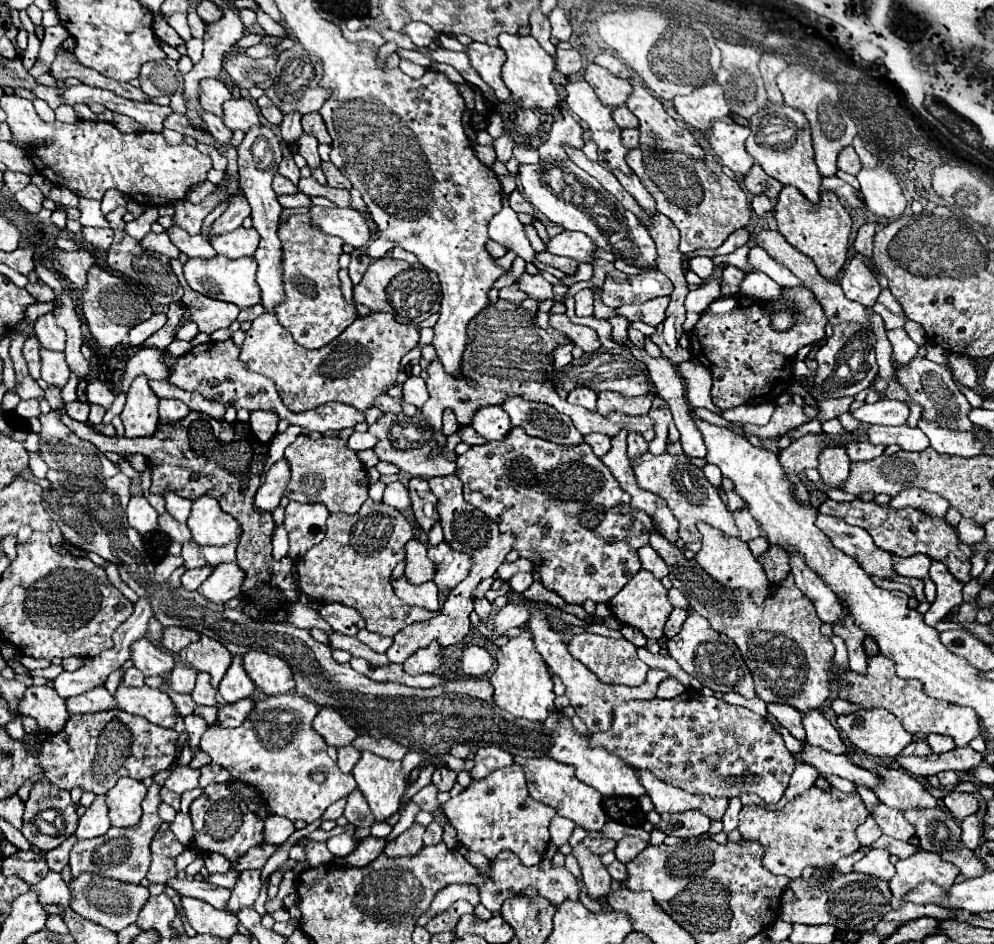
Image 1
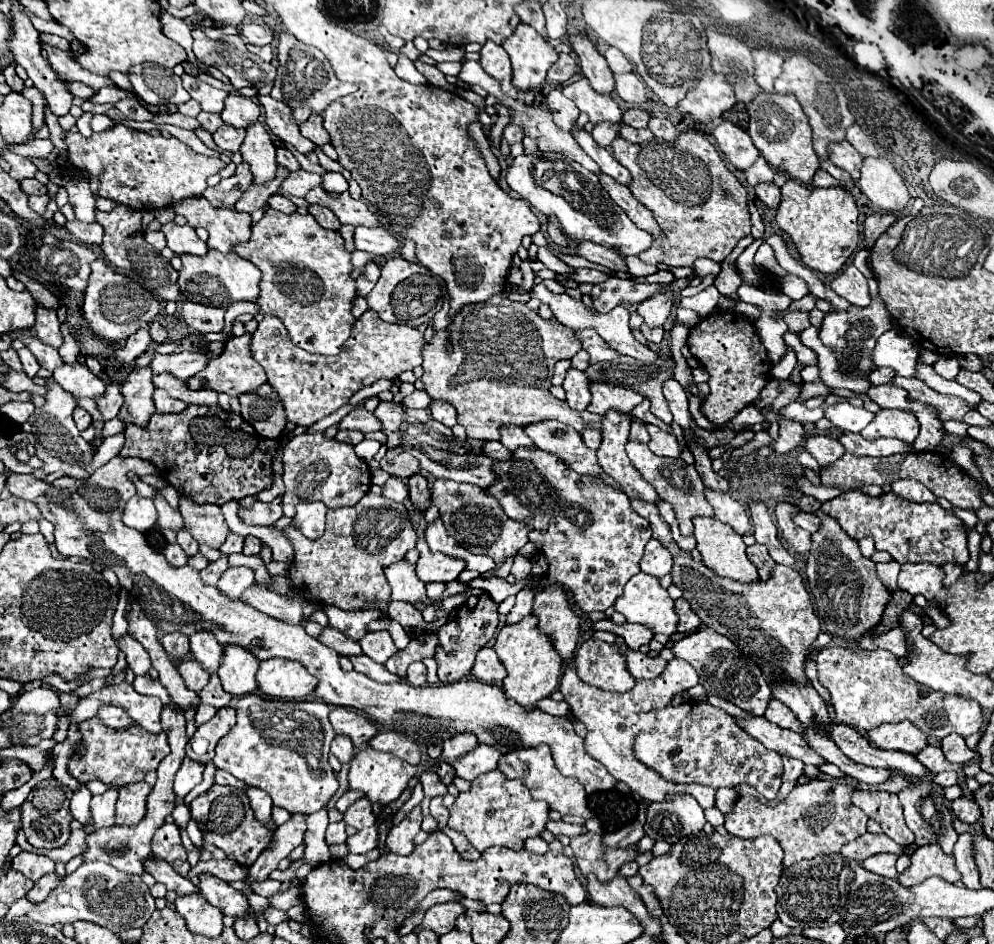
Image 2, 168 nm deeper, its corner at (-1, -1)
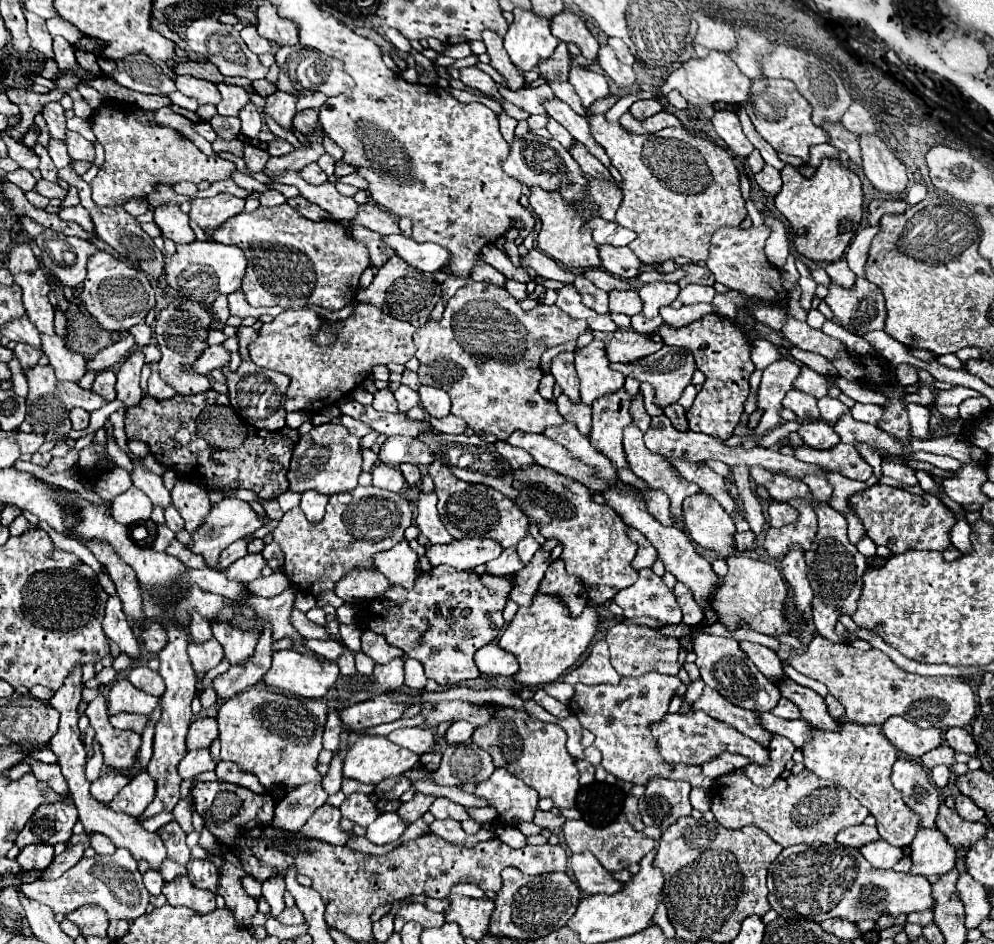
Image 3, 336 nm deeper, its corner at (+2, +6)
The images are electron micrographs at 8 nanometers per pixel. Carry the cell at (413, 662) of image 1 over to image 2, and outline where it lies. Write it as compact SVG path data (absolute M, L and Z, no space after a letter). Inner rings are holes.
M415 661L407 669L407 681L415 687L421 687L427 683L427 667L421 661Z

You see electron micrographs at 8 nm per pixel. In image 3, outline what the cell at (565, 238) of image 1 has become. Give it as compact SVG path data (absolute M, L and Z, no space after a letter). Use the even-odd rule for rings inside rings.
M602 244L598 246L598 254L602 260L602 268L614 276L620 278L636 278L640 272L640 260L628 246L610 246Z

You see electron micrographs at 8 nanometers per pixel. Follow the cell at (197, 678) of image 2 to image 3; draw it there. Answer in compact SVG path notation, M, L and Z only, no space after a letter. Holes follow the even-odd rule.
M214 638L210 642L204 644L188 644L188 656L192 660L192 668L198 674L206 674L208 670L212 670L214 666L218 666L222 662L222 646L218 646L218 642L214 642Z

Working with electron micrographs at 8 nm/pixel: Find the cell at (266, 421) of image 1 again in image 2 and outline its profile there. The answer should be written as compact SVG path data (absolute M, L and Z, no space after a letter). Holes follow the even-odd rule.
M265 383L253 393L245 393L239 397L241 403L241 417L249 421L261 437L277 439L285 429L287 417L283 411L283 403L277 391Z

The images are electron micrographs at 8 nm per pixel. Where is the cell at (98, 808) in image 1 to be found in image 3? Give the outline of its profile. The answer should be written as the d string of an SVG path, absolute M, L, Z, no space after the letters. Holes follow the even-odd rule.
M106 770L102 772L102 776L92 784L90 788L90 794L94 800L98 800L100 804L104 806L110 806L112 798L126 786L130 778L124 776L124 774L118 774L118 772L112 772L112 770Z

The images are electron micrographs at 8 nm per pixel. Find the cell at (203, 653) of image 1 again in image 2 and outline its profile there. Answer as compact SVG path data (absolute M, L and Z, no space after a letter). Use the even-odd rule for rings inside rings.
M195 633L189 637L191 643L191 655L211 673L217 673L221 657L223 657L223 647L215 641L213 633Z

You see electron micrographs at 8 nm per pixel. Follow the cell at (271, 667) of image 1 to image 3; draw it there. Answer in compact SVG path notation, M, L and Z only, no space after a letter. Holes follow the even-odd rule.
M278 650L272 656L272 666L262 678L268 688L286 690L302 698L322 698L338 680L336 662L318 660L294 650Z

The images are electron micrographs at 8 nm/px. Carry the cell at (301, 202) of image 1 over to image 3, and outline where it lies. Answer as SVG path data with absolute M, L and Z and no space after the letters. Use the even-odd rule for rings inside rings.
M266 190L266 192L262 192L262 196L260 196L260 204L262 204L262 206L268 206L268 208L280 206L280 204L284 204L284 202L286 202L286 196L284 196L282 192L278 192L278 190Z

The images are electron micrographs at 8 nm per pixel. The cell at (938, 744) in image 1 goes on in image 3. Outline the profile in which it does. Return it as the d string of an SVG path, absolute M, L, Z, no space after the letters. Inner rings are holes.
M948 728L944 734L944 740L954 752L966 752L970 756L976 754L976 744L964 728Z

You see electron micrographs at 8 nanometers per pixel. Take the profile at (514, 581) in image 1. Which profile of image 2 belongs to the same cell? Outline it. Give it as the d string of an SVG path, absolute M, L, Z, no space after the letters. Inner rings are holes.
M517 555L515 563L513 563L513 569L511 569L511 573L515 575L515 579L517 581L525 579L529 575L529 571L531 571L531 559L525 557L525 555Z

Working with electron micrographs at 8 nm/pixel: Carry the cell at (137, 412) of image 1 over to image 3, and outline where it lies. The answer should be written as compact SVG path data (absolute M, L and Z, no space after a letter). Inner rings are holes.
M136 350L126 358L126 362L120 366L120 372L116 374L118 376L118 382L116 382L118 400L122 400L126 408L136 406L144 398L142 388L140 388L142 366L144 366L144 354L142 350Z

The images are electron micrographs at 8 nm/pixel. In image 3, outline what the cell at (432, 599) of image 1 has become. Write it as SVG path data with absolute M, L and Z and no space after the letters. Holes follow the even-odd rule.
M402 540L398 546L386 552L378 552L374 556L374 566L388 578L390 584L410 590L416 582L416 560L416 552L408 546L406 540Z

